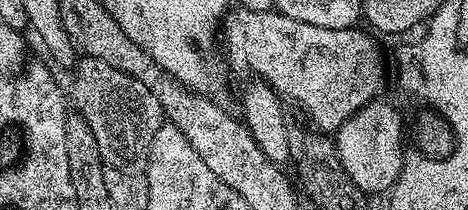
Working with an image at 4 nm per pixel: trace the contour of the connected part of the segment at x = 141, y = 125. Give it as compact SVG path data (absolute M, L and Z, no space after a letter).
M79 57L76 63L77 74L78 79L74 82L75 88L78 89L76 110L88 122L88 128L92 128L92 133L96 136L96 144L100 144L103 163L106 166L115 166L117 170L126 170L137 158L138 161L145 159L152 144L152 136L156 136L156 132L164 125L164 111L156 96L141 82L136 81L131 74L124 73L102 58Z

